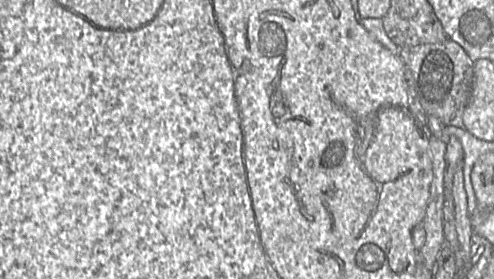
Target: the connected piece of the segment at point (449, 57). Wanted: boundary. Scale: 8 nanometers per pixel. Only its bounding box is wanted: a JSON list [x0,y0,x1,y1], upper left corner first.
[398,39,474,128]

